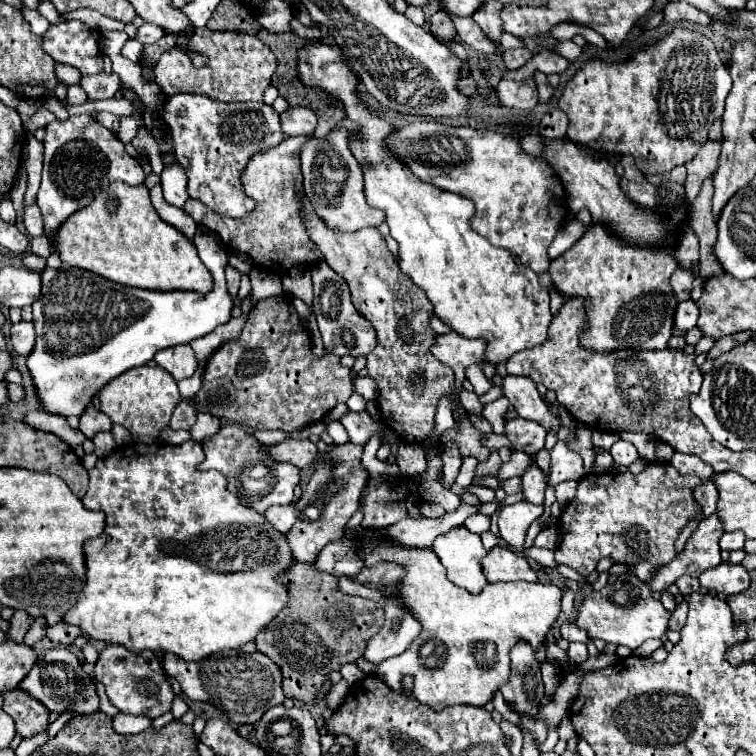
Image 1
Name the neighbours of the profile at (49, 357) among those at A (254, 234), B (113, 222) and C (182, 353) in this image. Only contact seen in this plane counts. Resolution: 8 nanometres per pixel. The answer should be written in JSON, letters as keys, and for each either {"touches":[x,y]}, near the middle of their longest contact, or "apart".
{"A":{"touches":[217,235]},"B":{"touches":[149,288]},"C":{"touches":[169,348]}}

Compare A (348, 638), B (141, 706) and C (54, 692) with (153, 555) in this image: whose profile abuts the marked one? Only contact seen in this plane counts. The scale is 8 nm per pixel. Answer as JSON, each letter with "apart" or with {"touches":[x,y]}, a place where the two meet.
{"A":{"touches":[284,605]},"B":{"touches":[131,650]},"C":"apart"}

